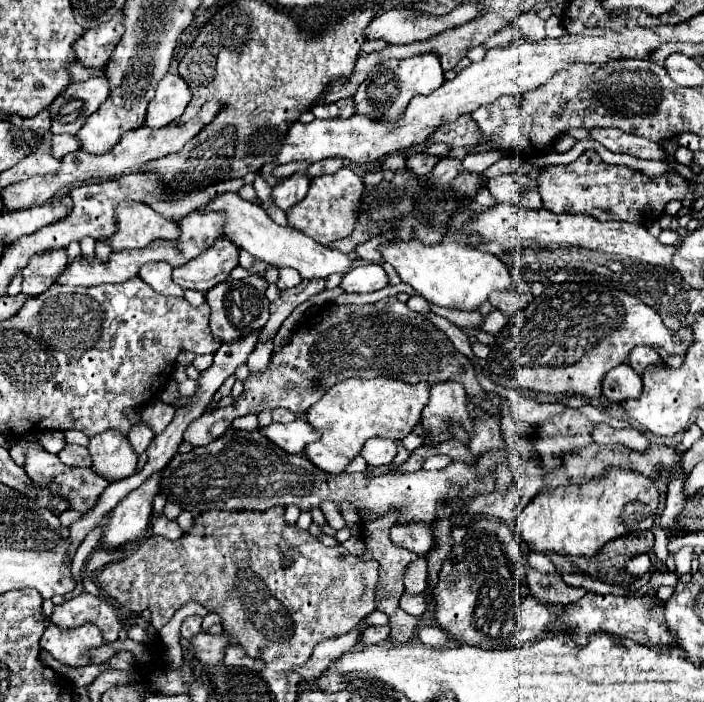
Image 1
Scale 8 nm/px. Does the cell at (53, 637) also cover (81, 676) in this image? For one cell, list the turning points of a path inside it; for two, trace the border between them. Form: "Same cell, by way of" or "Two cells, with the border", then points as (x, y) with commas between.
Two cells, with the border (42, 648), (51, 653), (57, 661), (60, 661), (63, 665), (69, 665), (69, 667), (83, 667), (92, 664)

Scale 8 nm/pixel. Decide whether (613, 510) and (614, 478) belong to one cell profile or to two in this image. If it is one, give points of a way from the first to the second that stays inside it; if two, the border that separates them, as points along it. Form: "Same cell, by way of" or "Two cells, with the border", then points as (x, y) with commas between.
Same cell, by way of (619, 487)

